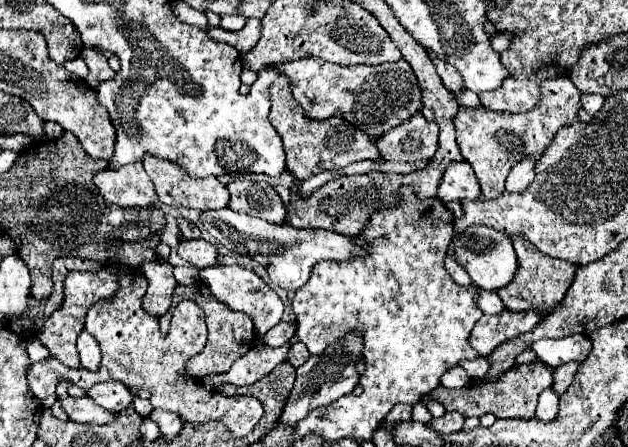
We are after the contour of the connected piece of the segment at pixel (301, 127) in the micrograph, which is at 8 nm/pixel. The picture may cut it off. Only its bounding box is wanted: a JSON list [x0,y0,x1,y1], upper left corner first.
[269,76,377,180]

